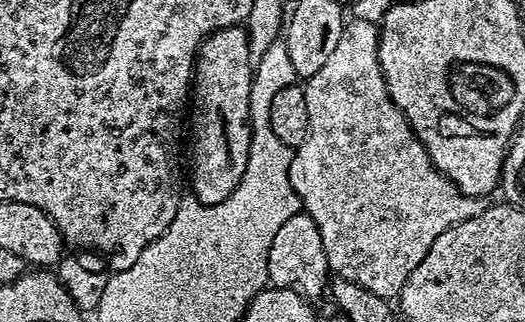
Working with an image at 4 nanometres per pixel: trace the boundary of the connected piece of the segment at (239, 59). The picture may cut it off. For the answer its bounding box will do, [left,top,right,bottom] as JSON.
[189,25,252,206]

